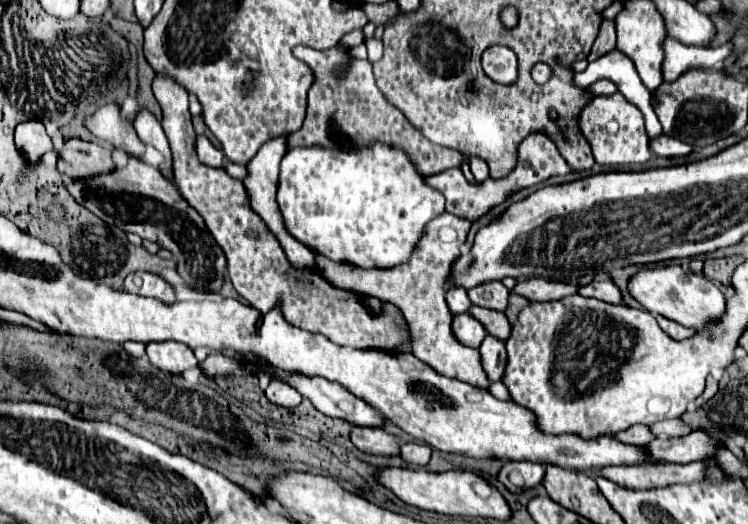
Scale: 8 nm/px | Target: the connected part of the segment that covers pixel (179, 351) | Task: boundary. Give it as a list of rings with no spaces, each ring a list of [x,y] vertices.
[[[166,341],[166,343],[148,343],[146,355],[150,363],[168,373],[182,373],[186,369],[194,369],[198,365],[196,355],[188,345]]]

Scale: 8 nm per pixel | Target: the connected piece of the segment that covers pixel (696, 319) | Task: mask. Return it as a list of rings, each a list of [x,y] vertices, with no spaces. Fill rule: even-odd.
[[[680,265],[642,269],[628,279],[628,291],[646,311],[674,319],[696,331],[702,329],[704,323],[724,313],[724,295],[720,293],[720,289],[704,275],[696,275],[692,271],[688,273]]]

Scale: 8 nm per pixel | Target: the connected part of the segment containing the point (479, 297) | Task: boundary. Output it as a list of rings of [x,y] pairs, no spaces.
[[[486,281],[482,285],[476,285],[468,291],[468,297],[474,305],[504,311],[508,305],[510,291],[500,281]]]

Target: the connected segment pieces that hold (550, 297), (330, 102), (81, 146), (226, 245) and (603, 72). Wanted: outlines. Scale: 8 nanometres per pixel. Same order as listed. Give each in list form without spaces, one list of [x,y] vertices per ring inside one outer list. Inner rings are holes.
[[[530,277],[524,283],[516,283],[512,293],[528,299],[530,303],[544,303],[544,301],[558,301],[566,295],[576,293],[576,285],[566,285],[566,283],[556,283],[548,281],[542,277]]]
[[[342,43],[325,51],[298,47],[294,49],[294,55],[312,65],[310,69],[314,71],[314,83],[308,91],[308,111],[304,125],[302,129],[286,137],[286,149],[318,145],[326,149],[352,151],[380,141],[402,149],[422,175],[434,175],[459,167],[465,160],[459,151],[430,143],[416,127],[412,127],[406,115],[392,103],[388,103],[388,99],[378,89],[372,73],[372,63],[368,59],[354,59],[350,55],[350,49]],[[340,67],[346,69],[342,75],[336,73]]]
[[[70,139],[58,151],[58,171],[74,181],[114,171],[112,151],[106,145]]]
[[[164,75],[154,79],[152,89],[164,111],[162,127],[172,149],[174,183],[182,197],[186,197],[186,201],[204,217],[206,227],[210,227],[218,245],[222,245],[226,259],[230,261],[230,279],[236,291],[254,309],[264,315],[276,305],[276,301],[282,301],[282,313],[290,325],[310,333],[322,333],[332,343],[344,347],[394,351],[394,347],[410,341],[408,323],[396,305],[380,301],[382,311],[372,313],[370,307],[364,305],[360,293],[334,287],[318,269],[294,267],[274,233],[252,211],[244,183],[230,177],[224,167],[208,167],[198,161],[196,133],[188,111],[188,91]]]
[[[618,49],[598,57],[596,61],[592,61],[586,67],[586,71],[576,75],[576,85],[590,87],[598,79],[614,81],[618,85],[618,91],[624,97],[628,97],[628,101],[642,107],[642,113],[644,113],[644,119],[646,119],[646,133],[648,133],[650,139],[652,137],[656,139],[658,133],[662,133],[660,121],[654,117],[654,111],[652,111],[650,91],[644,89],[644,85],[642,85],[636,69],[634,69],[634,63],[630,61],[630,57],[626,57]]]

